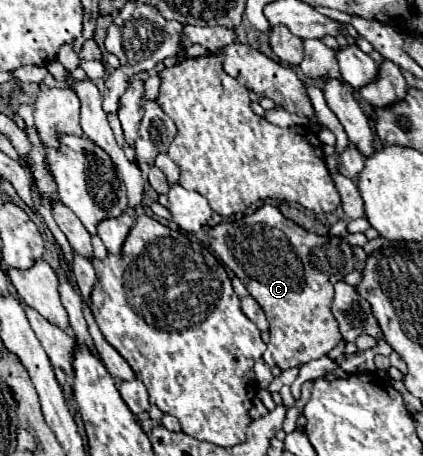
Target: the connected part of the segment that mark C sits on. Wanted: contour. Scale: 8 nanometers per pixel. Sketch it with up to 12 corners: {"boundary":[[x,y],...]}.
{"boundary":[[263,205],[211,227],[217,259],[265,311],[281,369],[341,341],[343,237]]}

